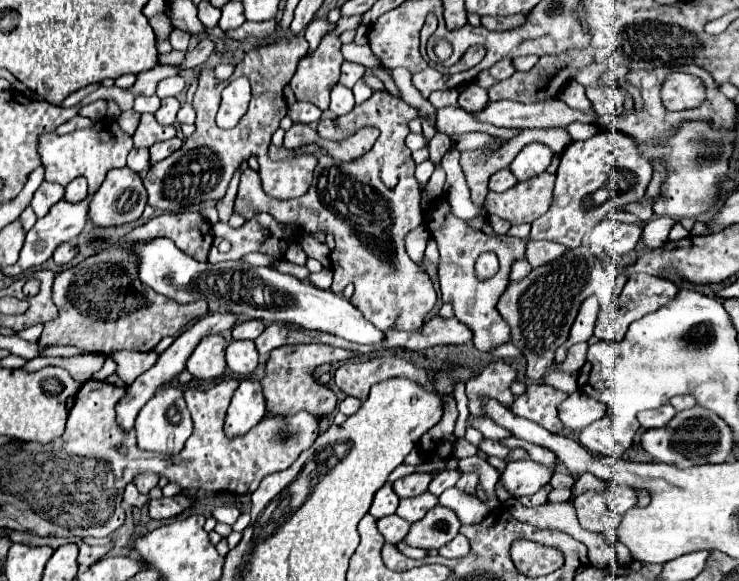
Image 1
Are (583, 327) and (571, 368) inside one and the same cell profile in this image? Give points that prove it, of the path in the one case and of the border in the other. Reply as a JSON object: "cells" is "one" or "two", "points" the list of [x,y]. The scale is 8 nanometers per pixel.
{"cells":"two","points":[[556,364],[561,364],[563,361],[565,361],[566,352],[567,349],[570,348],[570,346],[573,346],[574,344],[580,342],[587,342]]}

